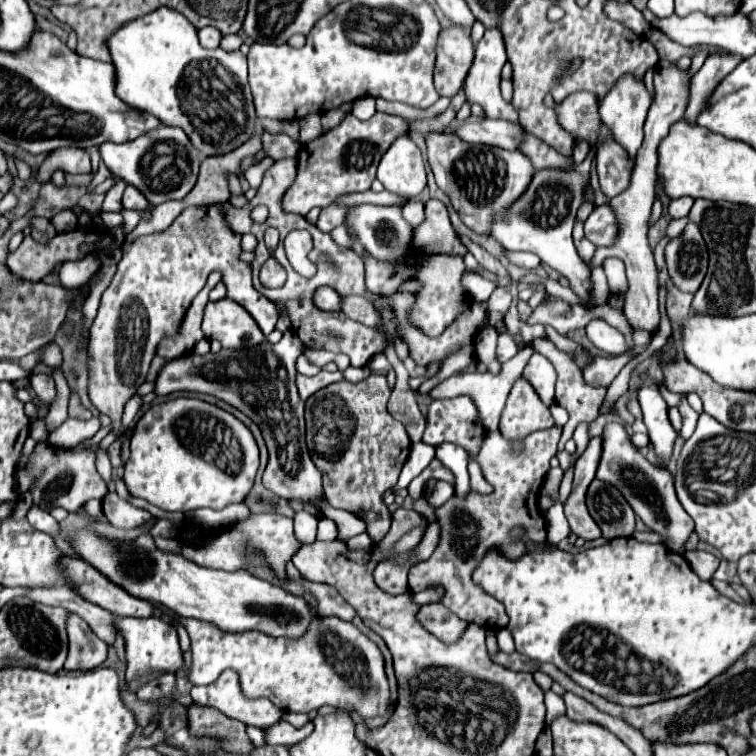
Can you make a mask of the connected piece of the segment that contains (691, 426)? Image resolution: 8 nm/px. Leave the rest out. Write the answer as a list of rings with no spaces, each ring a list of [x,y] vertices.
[[[682,395],[682,405],[680,405],[680,413],[682,413],[682,429],[680,435],[684,437],[684,441],[694,433],[696,429],[696,421],[698,421],[698,413],[688,405],[686,397]]]

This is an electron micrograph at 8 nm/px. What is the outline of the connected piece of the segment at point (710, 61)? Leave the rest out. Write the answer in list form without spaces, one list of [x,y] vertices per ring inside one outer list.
[[[720,51],[720,53],[710,53],[700,67],[700,71],[692,77],[692,89],[690,89],[690,103],[686,109],[684,119],[688,123],[696,123],[698,111],[702,111],[702,103],[706,103],[706,95],[710,95],[712,87],[720,83],[744,57],[738,53],[730,51]]]

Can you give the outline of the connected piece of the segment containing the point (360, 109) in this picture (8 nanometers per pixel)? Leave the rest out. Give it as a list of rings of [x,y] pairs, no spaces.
[[[362,97],[362,99],[354,101],[354,105],[352,105],[352,113],[354,113],[358,119],[370,119],[370,117],[376,113],[374,99],[370,99],[370,97]]]

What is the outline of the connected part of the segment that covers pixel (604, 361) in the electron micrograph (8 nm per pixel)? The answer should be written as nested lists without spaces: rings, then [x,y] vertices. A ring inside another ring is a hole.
[[[630,353],[618,357],[594,357],[594,363],[584,369],[584,379],[594,387],[608,387],[620,373],[620,369],[632,359],[634,355]]]

